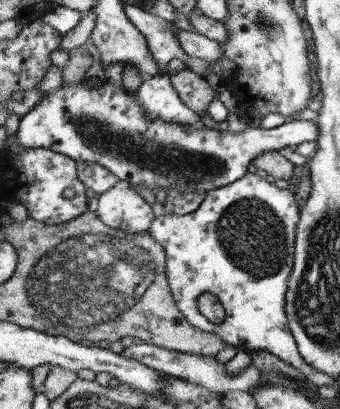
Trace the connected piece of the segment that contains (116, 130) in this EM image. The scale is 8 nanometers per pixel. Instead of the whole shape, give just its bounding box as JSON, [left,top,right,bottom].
[16,79,319,195]

